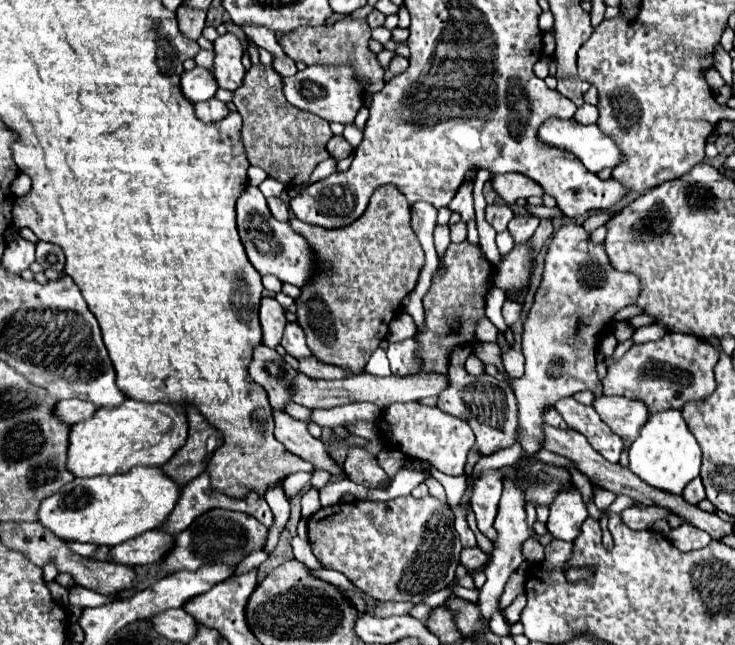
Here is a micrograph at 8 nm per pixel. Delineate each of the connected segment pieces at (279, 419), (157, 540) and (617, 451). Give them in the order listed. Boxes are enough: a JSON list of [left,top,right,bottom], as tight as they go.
[[274,412,346,476],[110,532,172,566],[556,398,622,463]]

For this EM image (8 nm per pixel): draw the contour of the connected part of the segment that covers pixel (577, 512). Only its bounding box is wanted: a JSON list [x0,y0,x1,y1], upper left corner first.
[546,488,588,542]

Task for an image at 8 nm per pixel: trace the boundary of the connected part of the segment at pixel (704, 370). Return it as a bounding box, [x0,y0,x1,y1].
[602,332,718,414]

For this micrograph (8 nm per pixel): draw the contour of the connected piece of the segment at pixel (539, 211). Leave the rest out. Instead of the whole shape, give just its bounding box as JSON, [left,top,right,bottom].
[528,206,562,218]

